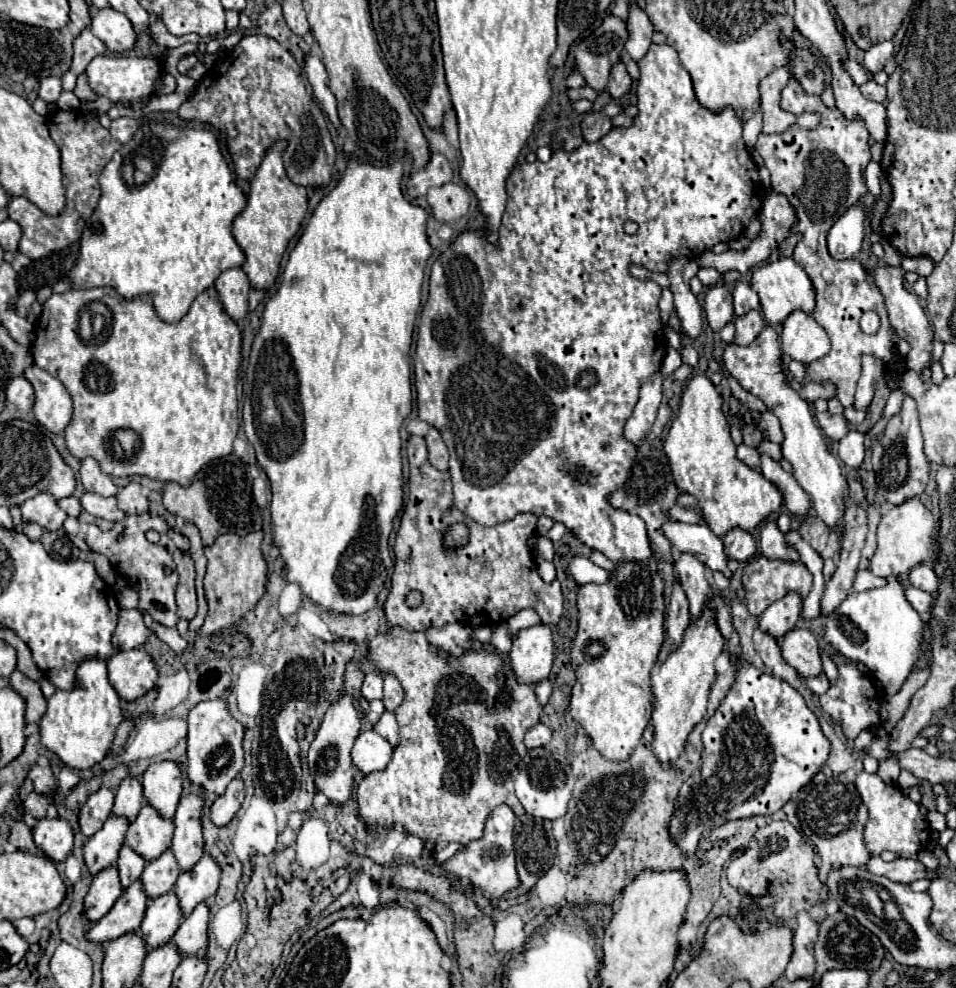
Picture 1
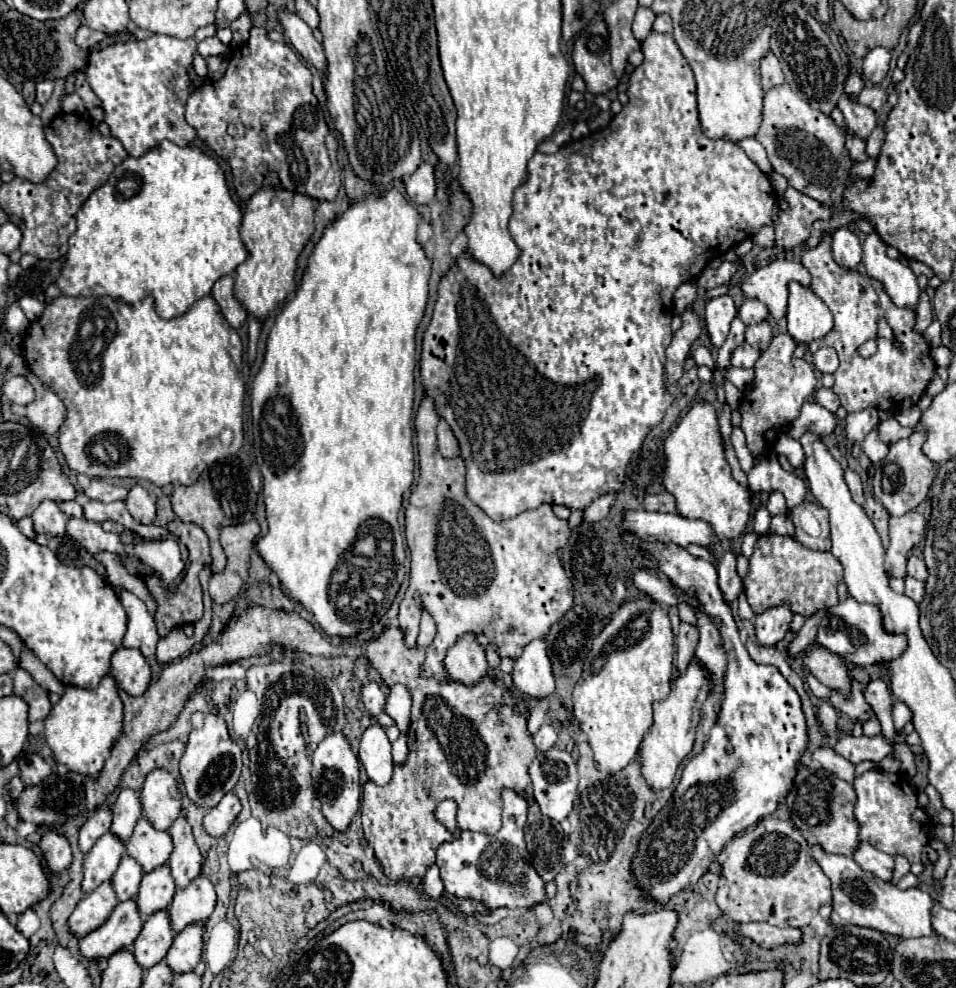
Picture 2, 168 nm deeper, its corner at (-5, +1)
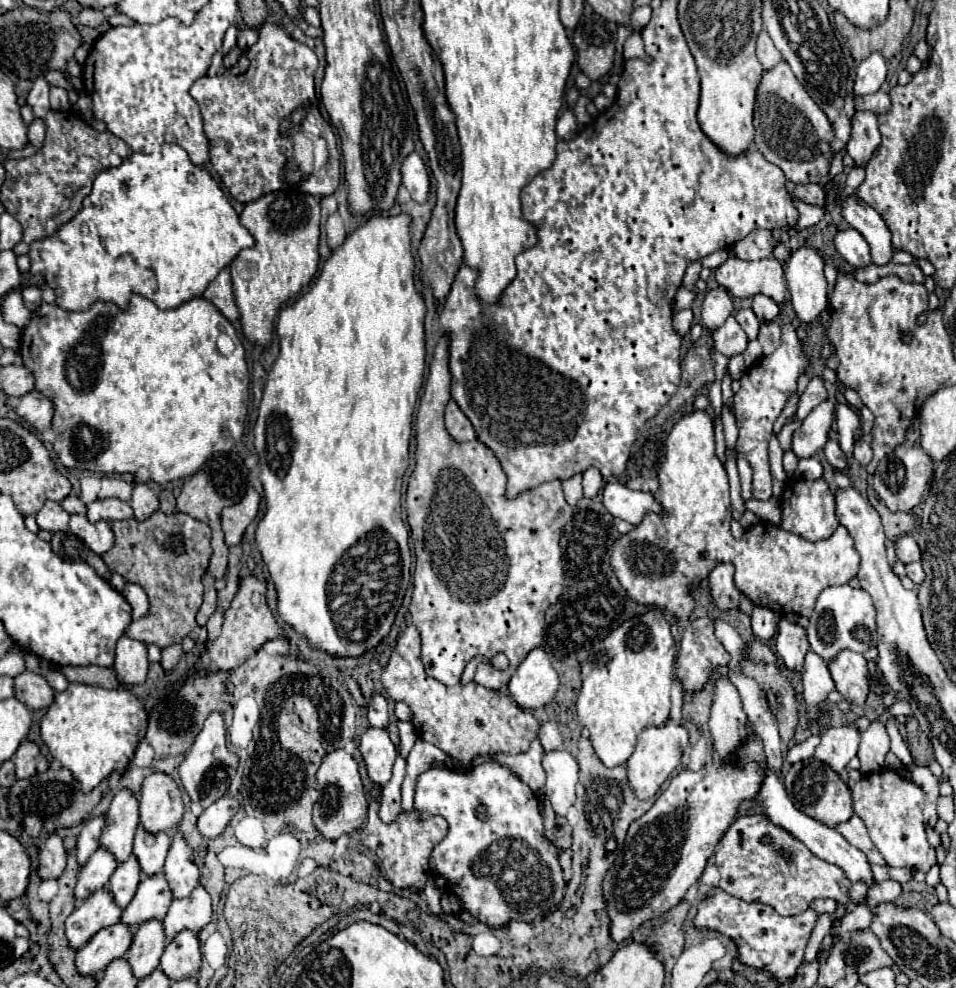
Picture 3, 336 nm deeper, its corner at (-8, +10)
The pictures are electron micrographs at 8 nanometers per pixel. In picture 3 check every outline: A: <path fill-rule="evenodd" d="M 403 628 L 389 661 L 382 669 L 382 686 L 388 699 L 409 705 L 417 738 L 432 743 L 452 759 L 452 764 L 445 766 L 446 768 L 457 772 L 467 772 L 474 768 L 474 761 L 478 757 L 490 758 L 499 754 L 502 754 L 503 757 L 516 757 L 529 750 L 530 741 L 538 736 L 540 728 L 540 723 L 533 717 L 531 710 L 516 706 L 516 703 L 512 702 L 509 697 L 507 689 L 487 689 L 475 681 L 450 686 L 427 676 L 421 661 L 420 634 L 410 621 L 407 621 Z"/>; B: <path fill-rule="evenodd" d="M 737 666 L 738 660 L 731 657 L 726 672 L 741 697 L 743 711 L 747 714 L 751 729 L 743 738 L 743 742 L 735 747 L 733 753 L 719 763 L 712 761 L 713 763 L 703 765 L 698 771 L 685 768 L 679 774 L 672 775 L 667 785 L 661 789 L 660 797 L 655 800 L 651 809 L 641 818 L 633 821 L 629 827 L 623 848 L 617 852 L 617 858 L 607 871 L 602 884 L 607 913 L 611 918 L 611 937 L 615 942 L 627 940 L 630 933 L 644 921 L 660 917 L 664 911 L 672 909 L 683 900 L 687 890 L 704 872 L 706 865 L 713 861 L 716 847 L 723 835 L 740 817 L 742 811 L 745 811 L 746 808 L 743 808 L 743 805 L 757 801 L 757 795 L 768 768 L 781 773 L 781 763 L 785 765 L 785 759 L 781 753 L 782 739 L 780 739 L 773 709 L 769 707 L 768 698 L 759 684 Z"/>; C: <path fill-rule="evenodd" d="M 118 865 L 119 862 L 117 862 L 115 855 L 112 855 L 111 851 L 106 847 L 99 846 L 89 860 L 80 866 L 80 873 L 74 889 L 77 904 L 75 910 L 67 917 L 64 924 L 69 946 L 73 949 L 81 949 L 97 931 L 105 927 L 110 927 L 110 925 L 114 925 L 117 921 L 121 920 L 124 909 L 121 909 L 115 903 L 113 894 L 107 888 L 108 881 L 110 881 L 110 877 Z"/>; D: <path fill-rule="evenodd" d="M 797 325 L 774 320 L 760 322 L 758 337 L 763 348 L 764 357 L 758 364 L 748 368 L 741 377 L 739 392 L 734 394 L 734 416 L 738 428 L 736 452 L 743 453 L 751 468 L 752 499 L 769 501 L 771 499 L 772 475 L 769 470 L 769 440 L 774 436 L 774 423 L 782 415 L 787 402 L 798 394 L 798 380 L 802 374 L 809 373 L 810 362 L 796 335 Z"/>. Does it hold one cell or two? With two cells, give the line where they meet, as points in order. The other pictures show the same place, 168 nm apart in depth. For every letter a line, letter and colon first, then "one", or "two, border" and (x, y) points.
A: one
B: two, border (751, 729), (758, 734), (762, 741), (768, 767)
C: two, border (106, 887), (96, 889), (77, 901)
D: two, border (781, 323), (780, 343), (772, 352), (764, 355)

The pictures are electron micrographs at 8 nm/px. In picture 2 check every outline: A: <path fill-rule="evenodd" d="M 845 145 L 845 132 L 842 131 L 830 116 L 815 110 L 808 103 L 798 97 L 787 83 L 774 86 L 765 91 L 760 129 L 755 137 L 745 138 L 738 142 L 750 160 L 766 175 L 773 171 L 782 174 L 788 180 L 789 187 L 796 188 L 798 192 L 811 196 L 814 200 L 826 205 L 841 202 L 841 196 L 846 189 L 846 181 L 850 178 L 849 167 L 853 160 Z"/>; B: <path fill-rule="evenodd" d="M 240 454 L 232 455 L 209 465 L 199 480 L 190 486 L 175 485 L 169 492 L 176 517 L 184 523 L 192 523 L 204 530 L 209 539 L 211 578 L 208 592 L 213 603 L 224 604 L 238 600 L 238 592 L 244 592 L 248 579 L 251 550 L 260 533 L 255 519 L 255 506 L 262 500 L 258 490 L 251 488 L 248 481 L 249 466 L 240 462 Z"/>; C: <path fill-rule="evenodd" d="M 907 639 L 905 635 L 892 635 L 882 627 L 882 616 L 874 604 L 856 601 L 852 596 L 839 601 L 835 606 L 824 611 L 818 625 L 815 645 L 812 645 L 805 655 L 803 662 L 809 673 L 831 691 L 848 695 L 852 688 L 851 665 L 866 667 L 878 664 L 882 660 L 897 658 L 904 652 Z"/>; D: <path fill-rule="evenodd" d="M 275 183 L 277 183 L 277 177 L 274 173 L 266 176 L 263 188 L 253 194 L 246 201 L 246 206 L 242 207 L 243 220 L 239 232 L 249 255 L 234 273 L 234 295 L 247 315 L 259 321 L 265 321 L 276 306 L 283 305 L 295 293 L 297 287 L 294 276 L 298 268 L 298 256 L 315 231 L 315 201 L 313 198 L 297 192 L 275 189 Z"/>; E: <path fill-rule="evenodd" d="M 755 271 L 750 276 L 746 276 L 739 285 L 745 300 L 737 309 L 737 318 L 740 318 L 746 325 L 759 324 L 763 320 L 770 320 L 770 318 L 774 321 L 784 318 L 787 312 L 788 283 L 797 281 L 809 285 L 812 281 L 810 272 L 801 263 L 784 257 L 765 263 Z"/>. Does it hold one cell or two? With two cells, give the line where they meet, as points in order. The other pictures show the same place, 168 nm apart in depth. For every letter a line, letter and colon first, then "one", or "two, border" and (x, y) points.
A: two, border (755, 136), (755, 139), (765, 149), (773, 170)
B: two, border (254, 519), (225, 525), (219, 531), (218, 540), (226, 562), (221, 571), (211, 575)
C: two, border (815, 645), (817, 644), (843, 657), (847, 661)
D: one
E: two, border (745, 298), (755, 298), (761, 301), (768, 310), (770, 317)

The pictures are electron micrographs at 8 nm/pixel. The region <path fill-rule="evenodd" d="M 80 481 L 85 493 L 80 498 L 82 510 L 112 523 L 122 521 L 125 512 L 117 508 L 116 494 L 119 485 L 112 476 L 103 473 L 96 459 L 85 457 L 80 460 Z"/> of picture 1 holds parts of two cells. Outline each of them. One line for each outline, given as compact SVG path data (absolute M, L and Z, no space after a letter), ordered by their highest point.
M85 457L80 460L80 481L85 488L85 492L92 491L98 493L102 497L116 496L118 494L119 485L115 487L116 483L112 476L103 473L96 459L92 457Z
M87 491L80 498L82 510L112 523L122 521L125 512L117 508L116 496L102 497L98 493Z

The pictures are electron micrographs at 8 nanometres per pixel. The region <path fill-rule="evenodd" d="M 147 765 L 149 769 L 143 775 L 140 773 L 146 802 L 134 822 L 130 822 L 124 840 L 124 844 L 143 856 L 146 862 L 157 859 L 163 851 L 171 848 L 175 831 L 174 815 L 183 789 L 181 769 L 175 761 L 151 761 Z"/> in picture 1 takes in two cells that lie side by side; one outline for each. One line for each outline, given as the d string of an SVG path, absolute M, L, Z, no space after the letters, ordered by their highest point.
M162 760L147 765L149 769L143 775L140 773L145 800L165 819L174 819L183 789L179 764Z
M144 802L137 818L134 822L130 822L127 828L124 844L143 856L146 862L152 861L153 859L157 859L163 851L171 848L174 831L174 819L165 819L165 817L159 814L159 811L157 811L155 807Z

